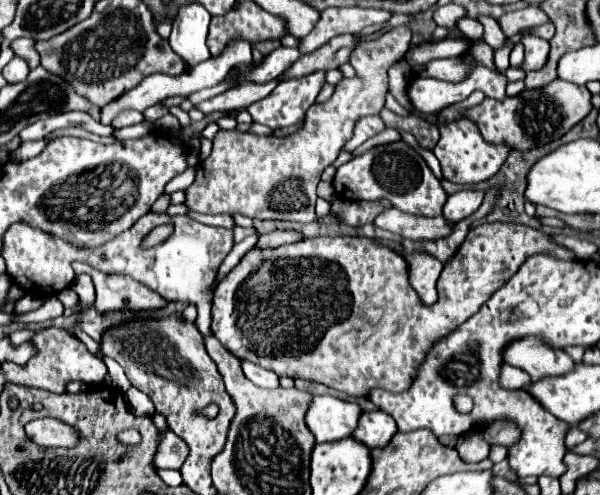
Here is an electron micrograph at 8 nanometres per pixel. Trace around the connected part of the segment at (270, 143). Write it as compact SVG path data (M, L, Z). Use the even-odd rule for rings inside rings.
M395 28L393 32L387 32L379 40L373 42L361 42L349 56L349 64L355 68L355 78L341 80L335 84L333 96L323 102L315 104L307 110L305 124L297 134L291 136L257 136L251 132L239 132L239 130L219 130L213 138L213 150L211 154L197 164L195 182L185 190L185 206L191 212L203 212L203 214L243 214L257 220L289 220L289 222L313 222L315 220L315 204L318 198L316 194L321 172L333 164L343 150L345 142L353 134L353 126L361 116L379 114L385 106L387 96L387 70L399 62L405 52L409 50L411 42L411 30Z

